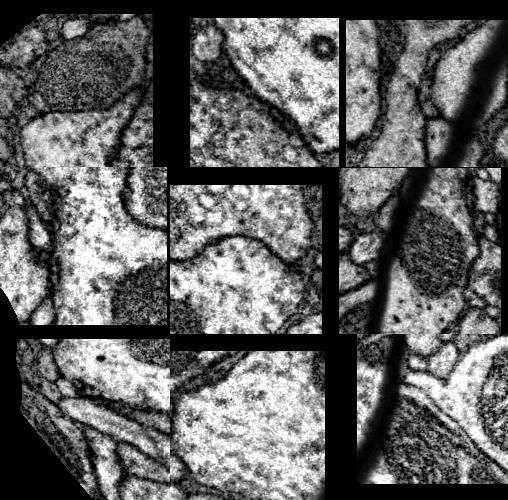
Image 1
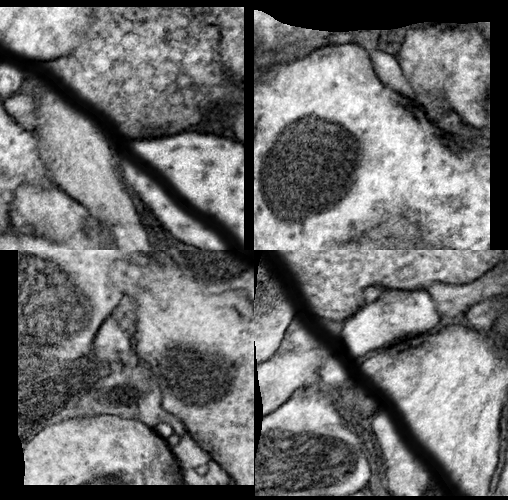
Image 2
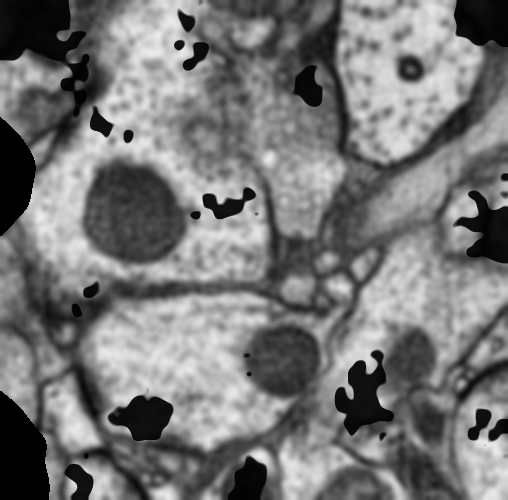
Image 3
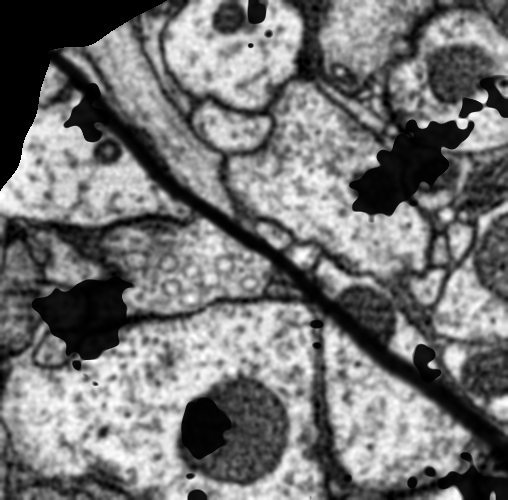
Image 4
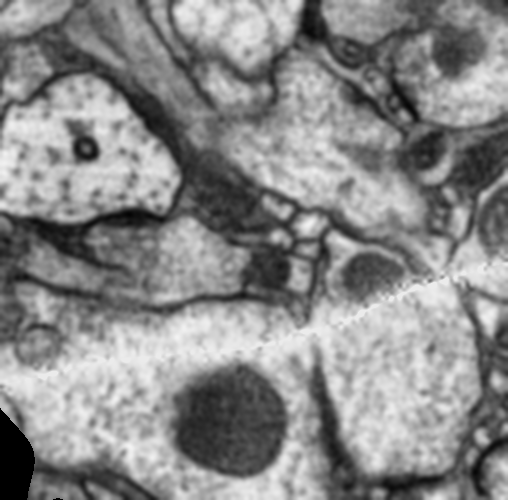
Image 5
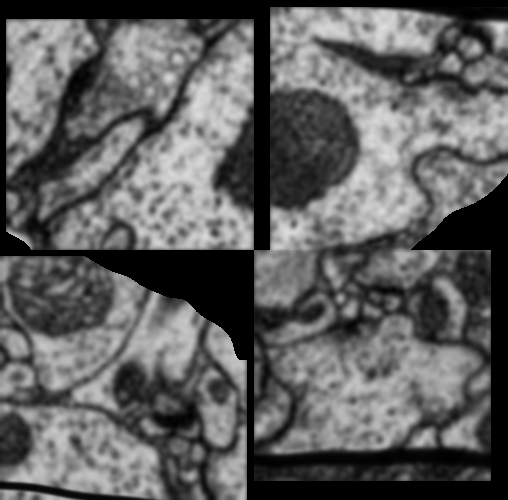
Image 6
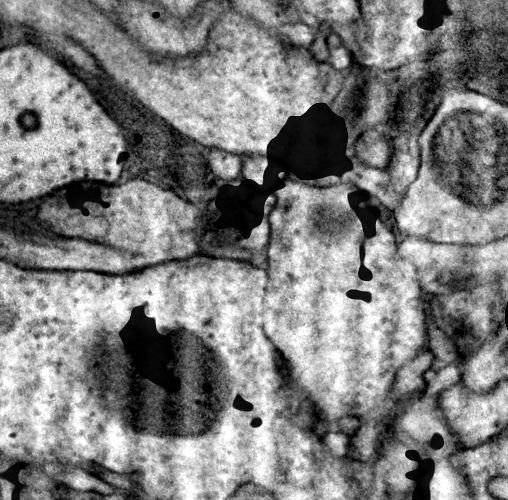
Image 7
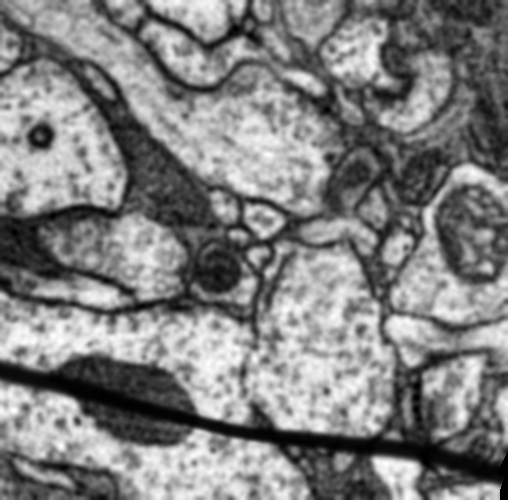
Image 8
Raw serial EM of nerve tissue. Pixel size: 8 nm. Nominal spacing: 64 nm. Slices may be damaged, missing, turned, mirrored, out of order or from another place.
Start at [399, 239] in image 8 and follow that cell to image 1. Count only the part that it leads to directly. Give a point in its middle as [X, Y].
[478, 332]

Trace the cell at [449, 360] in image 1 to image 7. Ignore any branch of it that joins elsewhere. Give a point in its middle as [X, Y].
[371, 181]

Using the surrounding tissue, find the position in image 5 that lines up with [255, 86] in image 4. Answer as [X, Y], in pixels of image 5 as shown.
[260, 55]

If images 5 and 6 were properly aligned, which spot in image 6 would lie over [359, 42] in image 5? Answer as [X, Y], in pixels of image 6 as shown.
[306, 291]

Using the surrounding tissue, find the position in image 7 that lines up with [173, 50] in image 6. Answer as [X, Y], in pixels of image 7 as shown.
[168, 233]

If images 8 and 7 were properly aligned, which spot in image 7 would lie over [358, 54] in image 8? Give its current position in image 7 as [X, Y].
[332, 0]

